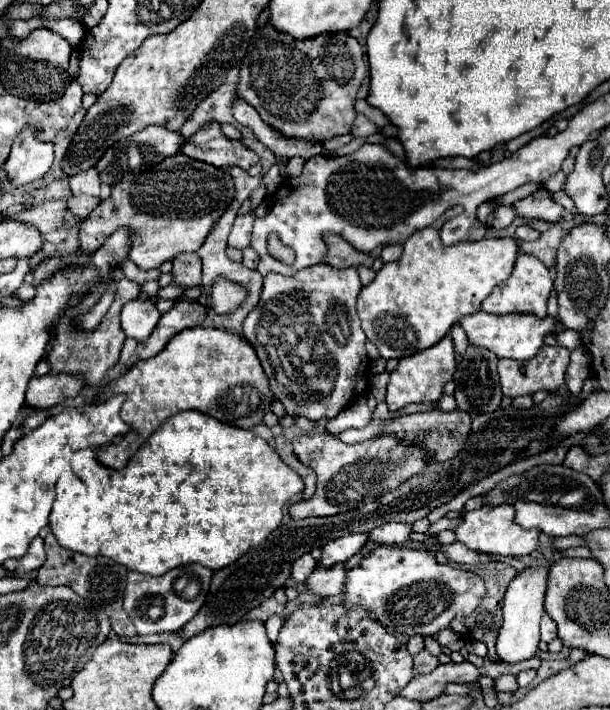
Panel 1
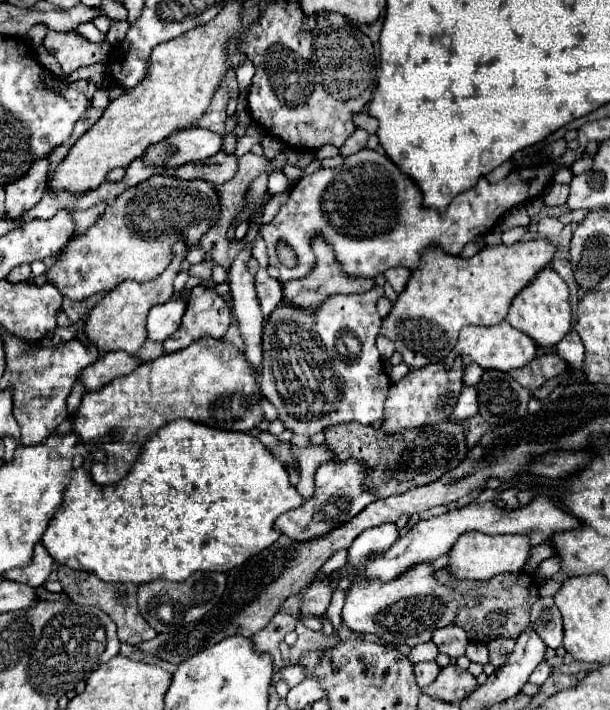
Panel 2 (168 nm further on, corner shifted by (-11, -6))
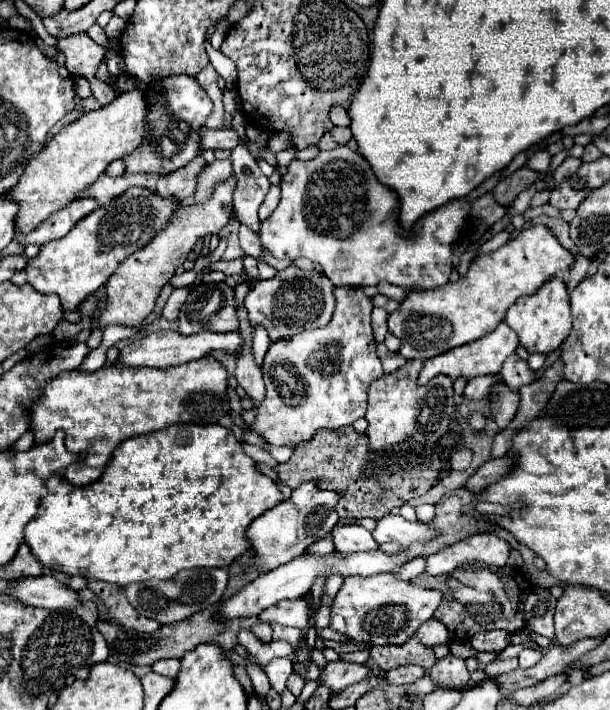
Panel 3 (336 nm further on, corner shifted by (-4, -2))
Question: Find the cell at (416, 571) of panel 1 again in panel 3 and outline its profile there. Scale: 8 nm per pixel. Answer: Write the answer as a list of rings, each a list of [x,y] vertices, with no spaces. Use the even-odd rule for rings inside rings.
[[[375,574],[375,576],[349,576],[345,578],[341,590],[335,596],[331,608],[331,624],[335,632],[351,636],[353,640],[369,642],[373,646],[381,644],[403,644],[407,642],[415,630],[433,618],[441,602],[439,590],[425,590],[413,586],[411,582],[397,580],[393,574]]]

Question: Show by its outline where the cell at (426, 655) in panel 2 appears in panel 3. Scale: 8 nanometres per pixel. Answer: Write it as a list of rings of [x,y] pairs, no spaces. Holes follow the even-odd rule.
[[[415,636],[401,646],[373,646],[371,658],[383,672],[399,666],[409,666],[409,664],[417,664],[429,672],[437,662],[433,648],[421,644]]]

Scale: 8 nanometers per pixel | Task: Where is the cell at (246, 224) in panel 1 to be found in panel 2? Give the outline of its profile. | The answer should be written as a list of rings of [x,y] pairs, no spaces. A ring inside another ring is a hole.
[[[252,242],[244,244],[244,248],[238,252],[238,256],[232,262],[230,268],[230,296],[232,296],[232,308],[240,324],[242,338],[246,342],[246,358],[248,362],[260,370],[262,362],[262,310],[258,304],[258,296],[254,290],[254,276],[248,274],[246,262],[252,258]]]

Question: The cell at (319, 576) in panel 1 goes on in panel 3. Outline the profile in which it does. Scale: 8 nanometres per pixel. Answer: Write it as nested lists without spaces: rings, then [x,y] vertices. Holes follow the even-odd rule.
[[[303,598],[297,600],[285,600],[279,602],[277,606],[271,606],[267,610],[263,610],[257,616],[261,622],[267,624],[281,624],[281,626],[297,626],[299,630],[307,630],[307,642],[309,648],[315,650],[315,628],[307,628],[309,626],[309,606]]]

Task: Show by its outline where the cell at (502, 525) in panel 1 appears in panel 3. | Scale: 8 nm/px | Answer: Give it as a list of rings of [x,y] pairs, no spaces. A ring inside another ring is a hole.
[[[473,534],[471,538],[465,538],[465,540],[459,540],[455,544],[449,544],[449,546],[443,546],[439,552],[431,554],[427,558],[427,566],[425,566],[425,572],[431,574],[431,576],[441,576],[441,574],[451,574],[457,566],[469,566],[469,562],[477,562],[481,566],[505,566],[507,558],[509,558],[509,544],[505,540],[501,540],[499,536],[495,534]]]

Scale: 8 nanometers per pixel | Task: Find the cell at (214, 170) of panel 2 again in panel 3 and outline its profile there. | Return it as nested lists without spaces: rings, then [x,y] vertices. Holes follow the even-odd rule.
[[[197,156],[189,166],[183,166],[181,170],[175,170],[161,178],[155,186],[155,194],[163,198],[177,198],[179,204],[191,204],[195,194],[195,180],[201,168],[205,166],[205,158]]]

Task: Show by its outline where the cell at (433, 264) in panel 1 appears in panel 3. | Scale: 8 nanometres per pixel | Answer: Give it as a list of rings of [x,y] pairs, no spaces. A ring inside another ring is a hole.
[[[531,226],[519,232],[517,238],[509,240],[505,246],[491,254],[483,254],[475,258],[469,266],[469,272],[465,278],[457,282],[447,282],[445,286],[437,290],[425,290],[425,294],[407,294],[407,298],[401,302],[401,308],[389,314],[389,330],[401,340],[399,354],[405,360],[429,360],[435,358],[451,348],[463,346],[467,342],[475,342],[483,338],[485,334],[493,332],[497,324],[505,320],[505,312],[511,304],[515,304],[521,296],[535,294],[549,278],[557,276],[561,270],[569,270],[575,262],[575,256],[561,246],[561,242],[553,236],[553,232],[547,226]]]

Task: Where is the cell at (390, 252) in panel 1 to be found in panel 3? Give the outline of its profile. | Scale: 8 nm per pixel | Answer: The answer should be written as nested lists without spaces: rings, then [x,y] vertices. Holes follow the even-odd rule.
[[[381,282],[381,286],[377,286],[379,288],[379,294],[383,294],[383,296],[387,296],[387,298],[393,298],[393,300],[399,300],[399,302],[403,302],[405,300],[405,290],[401,290],[401,288],[397,288],[397,286],[389,286],[389,282]]]

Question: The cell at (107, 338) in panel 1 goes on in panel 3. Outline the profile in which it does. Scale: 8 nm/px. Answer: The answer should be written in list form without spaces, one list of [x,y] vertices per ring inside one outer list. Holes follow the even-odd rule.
[[[229,176],[223,182],[217,182],[213,186],[211,196],[207,202],[201,204],[189,204],[179,206],[173,212],[173,218],[169,224],[157,234],[157,238],[151,238],[147,246],[133,252],[117,272],[109,278],[105,290],[107,290],[107,304],[105,312],[99,318],[99,324],[105,328],[109,324],[125,324],[125,326],[137,326],[141,324],[155,308],[155,300],[161,292],[161,288],[173,278],[175,270],[187,260],[187,256],[195,250],[195,244],[199,240],[205,240],[209,236],[215,236],[221,232],[221,228],[229,222],[231,210],[233,210],[233,190],[237,188],[237,178]]]

